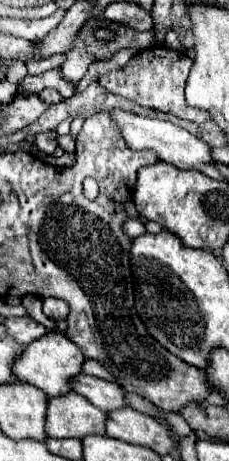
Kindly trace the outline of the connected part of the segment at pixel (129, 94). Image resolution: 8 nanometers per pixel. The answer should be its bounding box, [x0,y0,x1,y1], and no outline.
[98,46,210,124]

